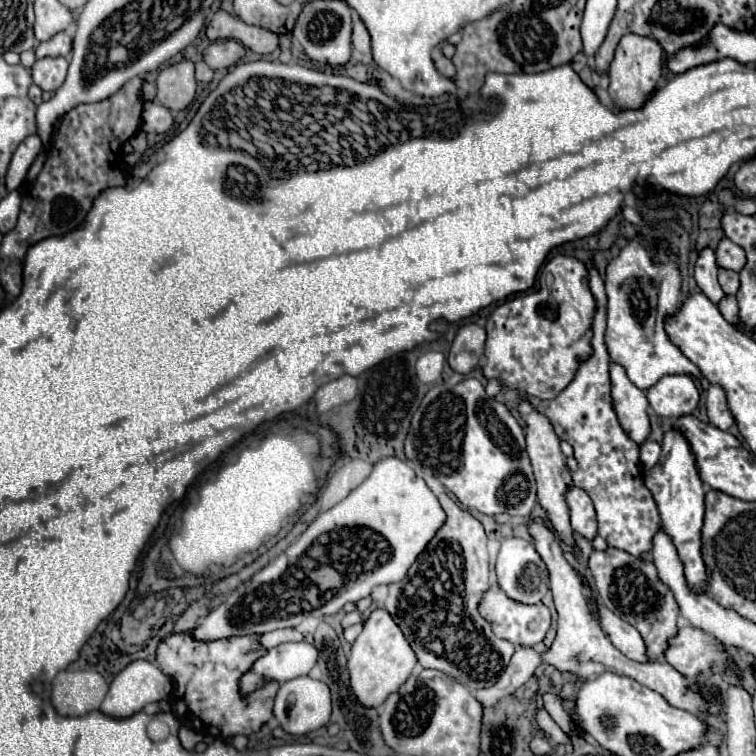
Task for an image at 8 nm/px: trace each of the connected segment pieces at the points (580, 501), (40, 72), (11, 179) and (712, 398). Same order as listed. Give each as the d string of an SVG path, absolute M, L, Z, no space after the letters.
M579 487L569 489L565 497L569 503L573 529L579 535L583 535L587 541L593 541L597 537L597 515L595 515L595 507L593 507L591 497Z
M59 57L59 59L37 59L37 63L31 69L33 83L39 85L43 91L55 93L65 83L67 69L69 69L69 61L63 57Z
M29 135L15 151L13 159L11 159L11 169L7 171L5 183L7 183L7 191L15 191L21 181L27 175L27 169L31 167L33 159L37 157L37 153L41 151L41 137L39 135Z
M711 385L707 389L707 415L709 415L709 421L721 431L727 431L735 423L727 405L725 389L721 385Z

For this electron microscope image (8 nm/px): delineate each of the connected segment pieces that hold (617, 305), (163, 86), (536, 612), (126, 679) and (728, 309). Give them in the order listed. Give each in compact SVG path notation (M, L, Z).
M633 239L621 253L607 265L605 291L607 291L607 331L605 343L609 357L621 363L627 377L639 389L649 389L665 375L699 375L699 369L681 355L681 351L667 339L663 317L673 315L679 307L681 275L677 257L669 255L669 263L653 261L639 239Z
M191 61L171 65L157 77L157 101L171 111L183 111L193 101L195 91L197 79Z
M491 583L491 589L487 591L487 595L483 595L479 611L483 611L487 619L491 619L495 635L511 639L511 643L515 645L533 647L535 643L541 643L551 625L549 609L543 603L535 607L515 603L507 599L497 583Z
M133 661L119 675L115 675L115 679L109 687L109 693L105 695L105 701L101 705L101 711L111 717L129 717L129 715L141 711L147 703L157 703L157 701L169 699L171 691L173 691L171 679L167 679L157 665L153 665L149 661Z
M725 295L725 297L723 297L719 302L719 311L721 311L721 315L723 315L733 327L737 327L737 331L741 331L741 333L745 333L747 337L751 337L751 333L753 333L755 329L747 329L747 327L743 325L743 321L739 319L739 305L737 305L737 299L735 299L734 295Z

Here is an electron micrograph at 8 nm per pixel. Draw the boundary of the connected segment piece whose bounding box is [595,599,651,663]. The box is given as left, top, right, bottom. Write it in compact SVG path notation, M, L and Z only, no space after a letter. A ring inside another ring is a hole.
M595 599L595 601L597 601L597 607L599 607L599 613L601 613L601 617L599 617L601 629L607 633L611 643L615 643L615 647L619 651L623 651L625 657L639 661L639 663L651 663L651 659L647 655L647 647L645 647L639 631L633 625L625 623L615 613L607 611L607 607L599 603L599 599Z

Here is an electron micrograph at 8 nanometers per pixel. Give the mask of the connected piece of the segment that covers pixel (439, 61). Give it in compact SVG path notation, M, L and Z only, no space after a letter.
M439 55L437 59L435 59L435 67L437 67L437 71L443 75L443 77L453 77L455 75L455 67L453 67L453 63L451 63L451 59L447 59L445 55Z

